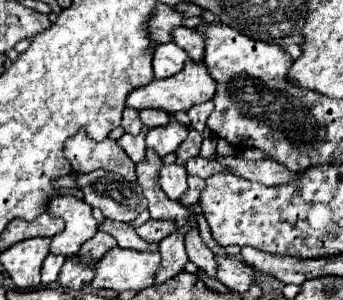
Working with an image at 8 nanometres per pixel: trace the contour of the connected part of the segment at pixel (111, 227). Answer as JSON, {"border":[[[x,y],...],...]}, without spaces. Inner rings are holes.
{"border":[[[103,219],[103,221],[97,225],[97,229],[103,231],[103,233],[109,233],[111,237],[115,237],[115,239],[117,239],[117,245],[123,247],[123,249],[135,249],[135,251],[151,249],[151,251],[157,251],[157,245],[149,245],[149,243],[141,241],[141,237],[137,237],[137,233],[135,233],[135,229],[133,229],[131,225]]]}

